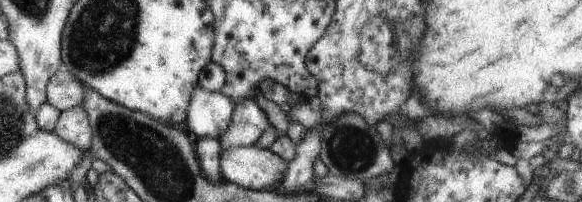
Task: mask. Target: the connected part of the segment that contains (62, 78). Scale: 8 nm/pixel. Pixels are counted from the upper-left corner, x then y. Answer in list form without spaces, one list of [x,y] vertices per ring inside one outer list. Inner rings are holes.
[[[64,68],[49,79],[46,87],[46,102],[59,112],[72,109],[83,102],[85,85]]]

